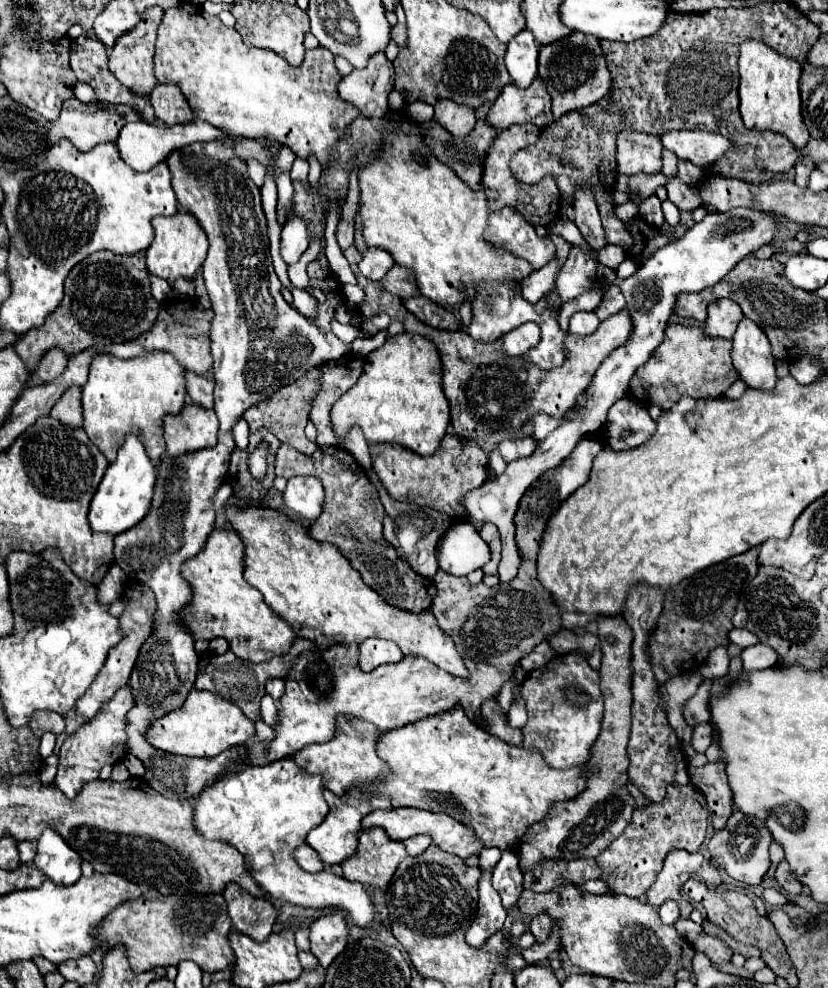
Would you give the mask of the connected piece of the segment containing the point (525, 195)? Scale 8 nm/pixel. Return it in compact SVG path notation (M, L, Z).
M534 124L510 126L504 132L500 132L498 140L494 140L494 144L488 148L484 164L482 164L482 188L486 192L490 212L502 210L504 206L512 206L524 216L524 220L530 226L544 226L544 224L550 226L560 214L560 192L558 192L554 180L552 178L544 178L540 184L522 186L520 182L516 182L516 178L512 178L510 166L508 166L510 164L510 156L516 154L520 148L526 148L528 144L536 142L538 134L540 134L540 130Z

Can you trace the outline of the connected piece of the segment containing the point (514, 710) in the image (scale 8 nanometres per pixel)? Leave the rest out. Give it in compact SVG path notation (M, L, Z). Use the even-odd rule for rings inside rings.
M520 698L518 704L512 704L510 712L508 712L508 724L512 728L522 728L526 725L528 719L527 710L524 708L524 700Z

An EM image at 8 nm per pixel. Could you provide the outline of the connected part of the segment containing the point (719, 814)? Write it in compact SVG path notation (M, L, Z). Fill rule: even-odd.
M712 762L700 768L694 768L690 772L690 778L692 782L698 782L696 786L706 796L714 830L722 830L726 826L726 820L734 812L732 792L728 790L728 780L724 778L724 764Z

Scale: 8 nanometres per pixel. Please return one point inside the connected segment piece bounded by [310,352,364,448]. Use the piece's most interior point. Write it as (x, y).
(337, 377)

